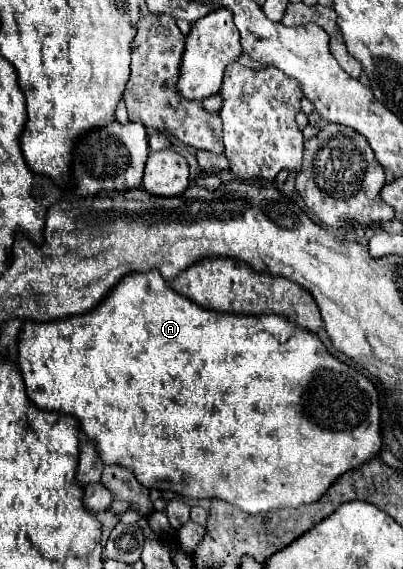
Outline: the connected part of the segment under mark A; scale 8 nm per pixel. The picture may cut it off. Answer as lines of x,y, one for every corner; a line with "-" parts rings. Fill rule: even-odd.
159,271
129,273
95,309
83,315
71,315
47,323
25,321
19,331
17,353
17,365
23,375
29,401
37,409
59,411
79,419
79,429
95,445
103,465
123,465
125,469
131,469
139,483
147,489
157,487
161,491
175,491
187,499
217,497
237,505
245,513
265,513
279,507
299,507
317,501
339,475
357,467
359,463
369,461
381,449
379,393
375,385
367,377
355,373
351,367
329,355
325,345
313,333
289,323
279,315
239,317
201,309
187,297
167,287

